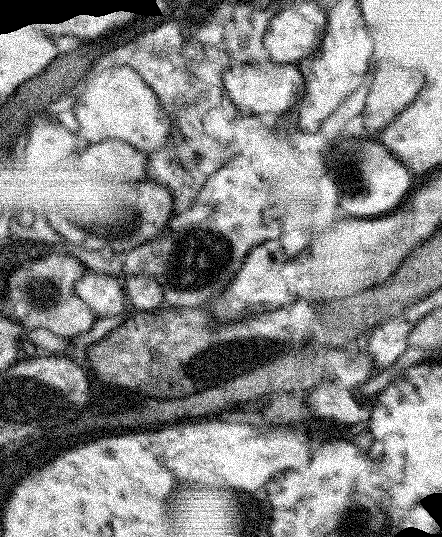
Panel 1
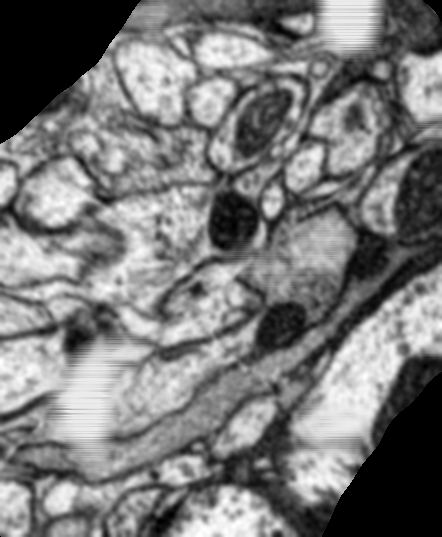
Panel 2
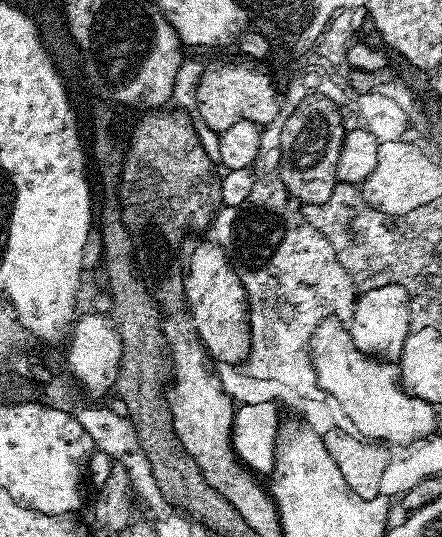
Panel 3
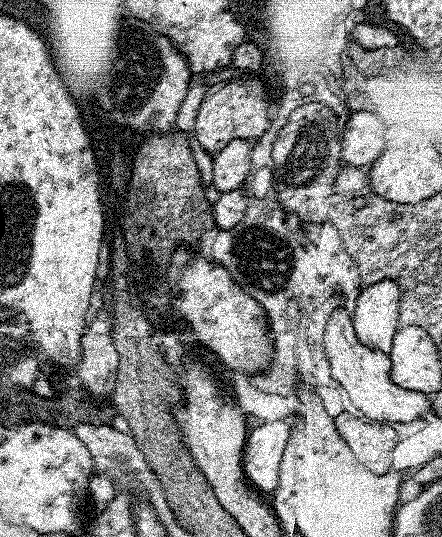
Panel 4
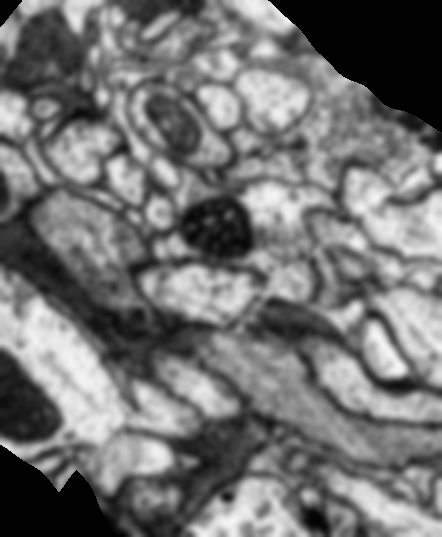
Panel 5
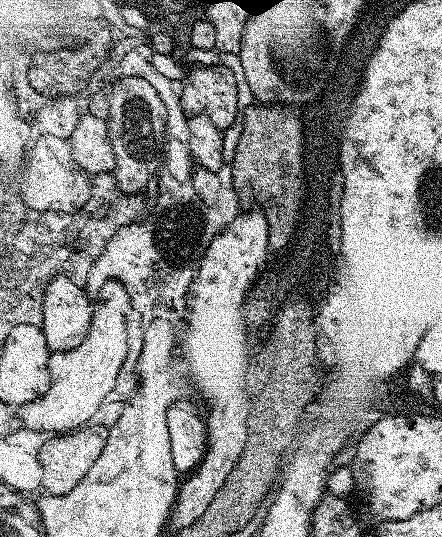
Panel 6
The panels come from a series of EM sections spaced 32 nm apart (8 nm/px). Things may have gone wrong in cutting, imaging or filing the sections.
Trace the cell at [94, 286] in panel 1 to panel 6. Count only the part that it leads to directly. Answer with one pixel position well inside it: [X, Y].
[206, 143]

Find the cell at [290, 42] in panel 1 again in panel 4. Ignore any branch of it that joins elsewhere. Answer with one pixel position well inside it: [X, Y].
[414, 358]

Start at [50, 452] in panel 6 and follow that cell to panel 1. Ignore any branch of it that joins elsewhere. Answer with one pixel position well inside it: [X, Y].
[395, 87]

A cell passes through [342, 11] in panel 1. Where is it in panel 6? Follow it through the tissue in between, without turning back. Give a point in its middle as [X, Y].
[76, 382]

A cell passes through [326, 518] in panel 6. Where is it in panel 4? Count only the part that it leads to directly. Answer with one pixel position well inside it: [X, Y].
[113, 531]

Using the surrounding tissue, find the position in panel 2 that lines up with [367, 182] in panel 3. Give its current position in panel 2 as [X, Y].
[187, 110]

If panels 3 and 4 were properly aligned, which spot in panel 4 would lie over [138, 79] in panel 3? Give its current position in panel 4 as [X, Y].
[145, 109]

